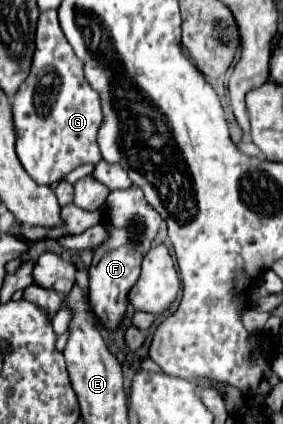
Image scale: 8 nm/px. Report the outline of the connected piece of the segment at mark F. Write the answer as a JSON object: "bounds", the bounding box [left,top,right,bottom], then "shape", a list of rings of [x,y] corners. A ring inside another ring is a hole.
{"bounds":[88,186,162,332],"shape":[[[132,186],[122,192],[110,192],[106,200],[106,216],[108,216],[106,226],[110,228],[110,238],[104,242],[104,246],[94,250],[94,260],[90,266],[88,300],[100,324],[106,330],[116,332],[124,320],[128,308],[128,292],[132,284],[136,284],[138,280],[144,252],[152,246],[152,240],[158,234],[162,218],[146,202],[144,192],[138,186]]]}

